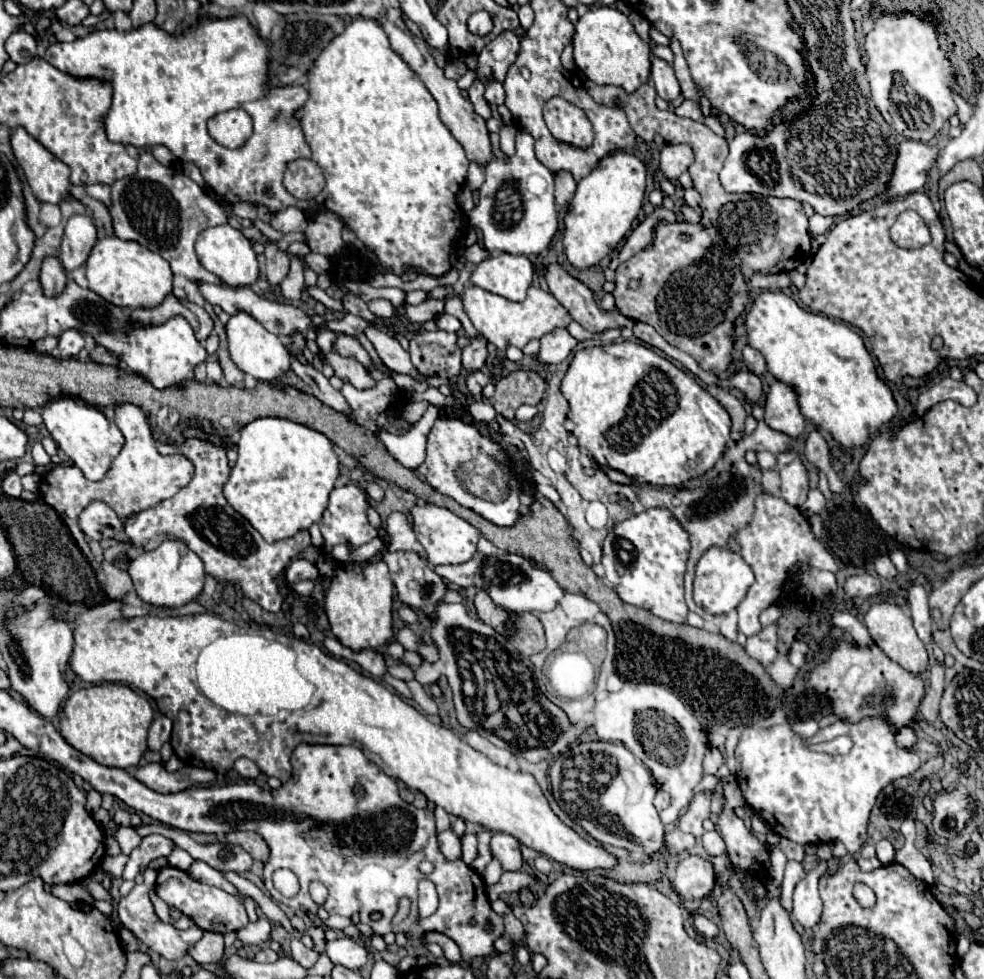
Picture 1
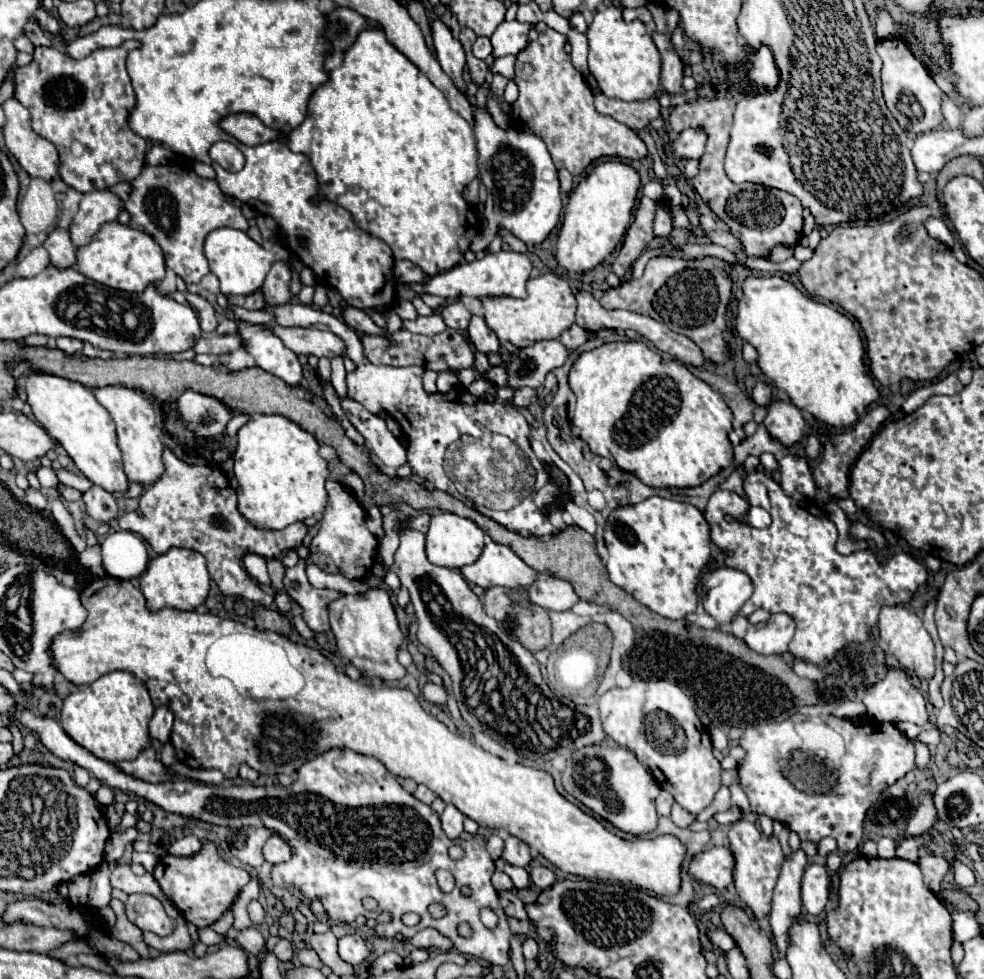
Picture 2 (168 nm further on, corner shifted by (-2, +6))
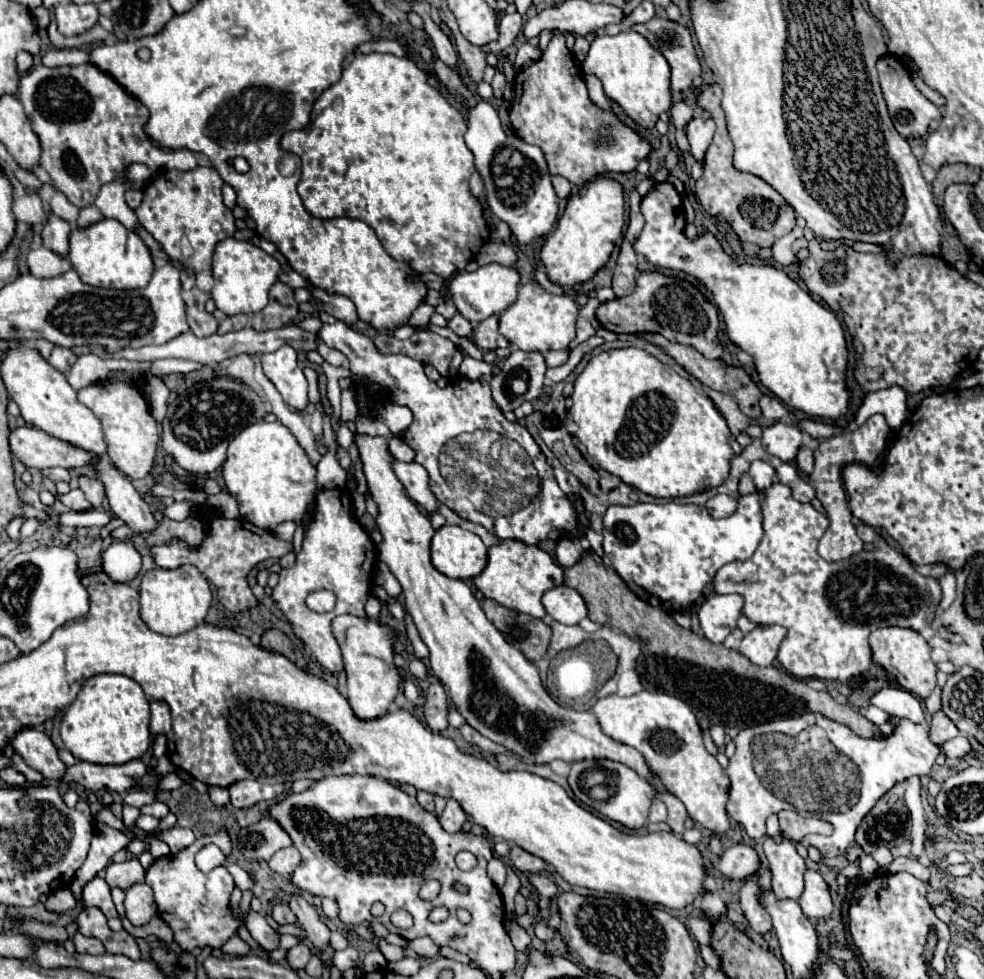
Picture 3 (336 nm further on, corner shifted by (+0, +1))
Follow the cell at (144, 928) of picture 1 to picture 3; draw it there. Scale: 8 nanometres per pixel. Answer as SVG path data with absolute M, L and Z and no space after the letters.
M133 883L127 889L125 911L127 911L127 919L135 927L145 925L151 917L157 915L157 907L155 907L155 901L153 901L153 891L147 883Z

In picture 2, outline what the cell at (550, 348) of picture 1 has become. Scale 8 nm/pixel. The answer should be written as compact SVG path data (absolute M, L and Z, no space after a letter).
M541 340L529 348L523 348L519 354L513 354L507 366L509 372L509 386L497 388L499 400L511 400L513 388L531 386L539 388L553 368L563 366L569 352L563 348L559 340Z

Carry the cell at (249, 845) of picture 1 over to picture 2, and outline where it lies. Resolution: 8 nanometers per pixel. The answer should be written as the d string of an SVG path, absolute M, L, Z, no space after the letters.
M271 836L271 840L267 840L267 844L263 846L263 856L269 864L277 864L277 862L289 860L291 850L289 850L287 842L283 842L279 836Z

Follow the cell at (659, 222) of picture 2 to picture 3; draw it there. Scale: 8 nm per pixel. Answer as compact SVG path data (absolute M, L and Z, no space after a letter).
M655 183L653 189L641 201L641 213L645 217L645 229L635 241L635 253L645 255L645 259L657 269L683 271L705 285L711 293L713 303L723 315L727 335L731 343L753 357L761 383L777 395L785 405L799 409L811 417L837 419L847 413L851 399L849 389L845 387L845 367L847 367L847 343L843 335L841 321L821 303L817 303L807 291L803 291L793 279L789 279L781 269L773 265L749 265L735 263L721 247L717 237L711 231L701 233L697 239L685 237L685 211L679 193L671 183Z

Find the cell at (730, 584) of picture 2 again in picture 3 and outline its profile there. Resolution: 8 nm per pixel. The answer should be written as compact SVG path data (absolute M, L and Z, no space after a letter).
M711 595L699 611L699 625L703 635L713 643L723 643L725 637L737 627L741 607L741 595Z

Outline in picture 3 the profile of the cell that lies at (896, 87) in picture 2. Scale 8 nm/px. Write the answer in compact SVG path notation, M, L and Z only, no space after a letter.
M887 55L887 57L879 59L877 61L877 71L879 71L879 83L881 83L883 97L885 97L887 107L889 107L891 121L893 121L895 129L899 131L899 135L905 137L905 139L909 139L909 137L923 137L927 133L929 123L933 119L941 117L939 109L913 85L909 71L905 69L905 65L895 55Z

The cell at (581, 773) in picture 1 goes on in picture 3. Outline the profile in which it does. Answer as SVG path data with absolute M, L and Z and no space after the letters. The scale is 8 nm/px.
M589 759L589 761L571 763L569 785L581 803L597 809L607 819L617 821L629 829L639 829L645 825L649 805L655 797L655 791L649 781L639 777L627 765L611 759Z

